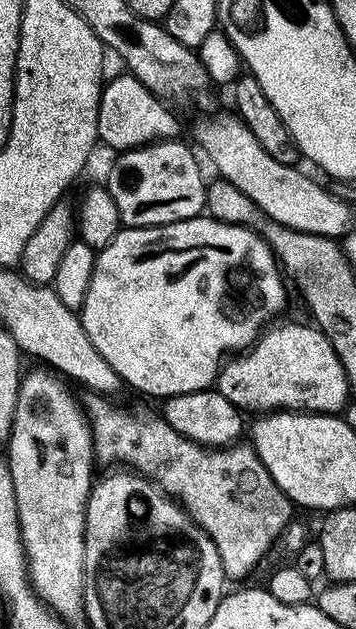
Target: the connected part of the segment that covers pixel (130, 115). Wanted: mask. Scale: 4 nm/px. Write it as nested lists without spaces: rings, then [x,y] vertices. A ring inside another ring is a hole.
[[[120,73],[101,88],[99,109],[97,110],[97,137],[113,153],[133,151],[137,147],[146,147],[148,143],[173,141],[178,138],[181,123],[172,115],[170,104],[164,103],[143,81],[128,73]]]

